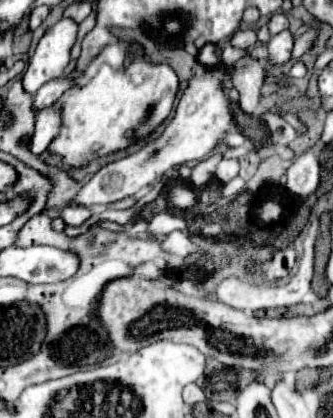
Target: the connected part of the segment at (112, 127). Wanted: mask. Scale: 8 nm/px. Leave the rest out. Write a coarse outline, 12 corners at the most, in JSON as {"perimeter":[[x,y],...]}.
{"perimeter":[[138,51],[60,99],[72,167],[146,139],[178,77]]}

